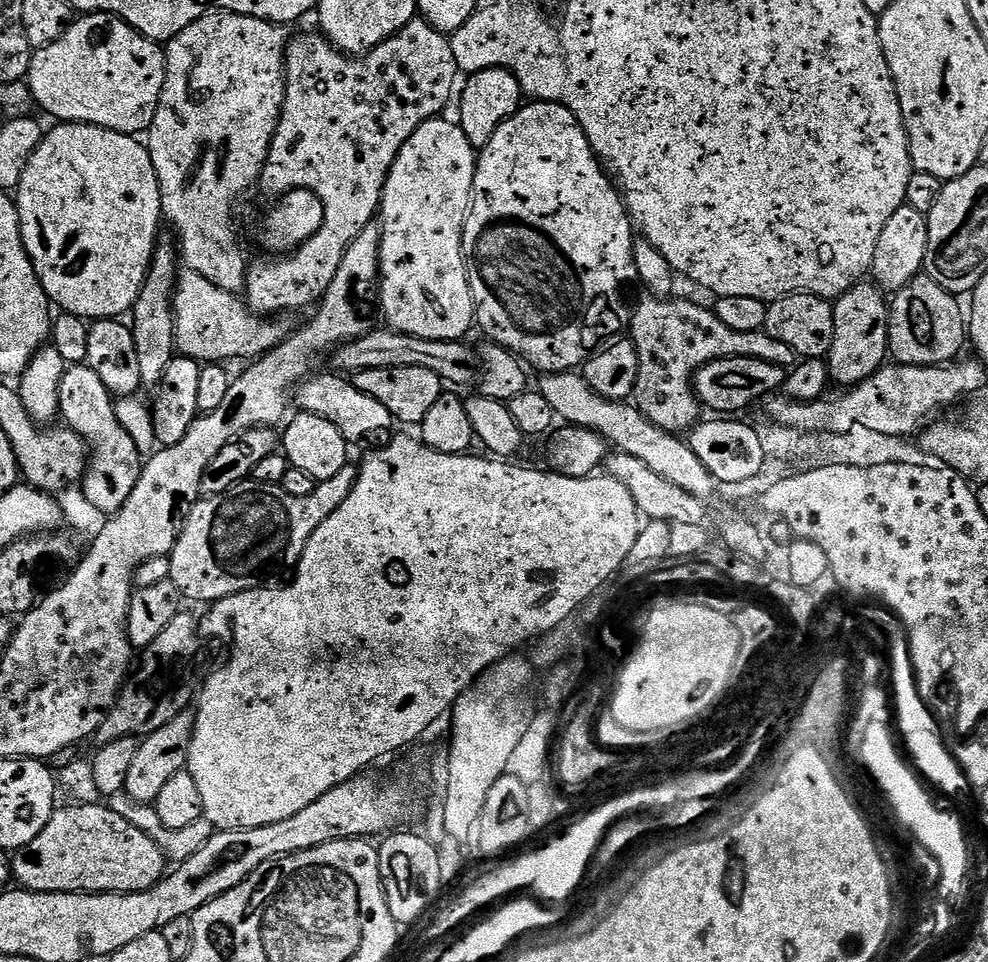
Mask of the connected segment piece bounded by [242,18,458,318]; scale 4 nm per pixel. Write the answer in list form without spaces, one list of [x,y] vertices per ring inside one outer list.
[[[423,18],[414,19],[406,26],[402,26],[402,30],[398,30],[390,38],[386,38],[378,46],[374,46],[362,56],[349,56],[333,46],[323,35],[315,35],[296,36],[293,40],[291,37],[287,41],[284,50],[284,105],[282,106],[282,114],[278,118],[278,126],[274,130],[274,138],[270,142],[270,150],[264,163],[264,169],[260,172],[258,188],[261,188],[266,195],[272,196],[271,198],[279,198],[287,192],[293,192],[296,188],[310,190],[322,202],[324,217],[322,218],[322,226],[307,242],[301,244],[295,252],[291,254],[272,254],[267,257],[269,260],[255,261],[253,259],[249,263],[248,280],[244,284],[242,296],[248,307],[261,318],[272,318],[277,314],[296,314],[299,308],[309,307],[308,309],[311,309],[313,305],[323,298],[330,286],[330,282],[334,282],[334,274],[338,274],[338,266],[342,263],[342,258],[346,258],[346,250],[350,250],[350,242],[354,242],[354,238],[358,238],[358,234],[362,234],[362,230],[366,230],[366,226],[377,219],[380,211],[380,199],[386,186],[386,178],[394,166],[394,158],[398,158],[398,150],[402,150],[402,146],[406,146],[410,134],[414,134],[414,130],[418,130],[418,126],[422,126],[427,120],[437,119],[443,113],[440,111],[451,100],[453,103],[454,93],[458,88],[458,80],[456,84],[458,69],[454,62],[451,39],[434,26],[430,26],[427,20]]]

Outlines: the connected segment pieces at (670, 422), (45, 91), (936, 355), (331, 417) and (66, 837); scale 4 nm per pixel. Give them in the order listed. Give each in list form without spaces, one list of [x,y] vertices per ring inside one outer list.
[[[644,298],[644,301],[631,313],[630,339],[638,350],[638,378],[634,393],[635,407],[639,408],[642,415],[651,424],[673,434],[687,433],[695,428],[701,419],[702,405],[696,399],[692,378],[696,375],[696,371],[712,360],[724,360],[728,356],[749,356],[762,362],[781,364],[785,370],[791,369],[798,360],[796,352],[790,350],[790,346],[770,338],[767,332],[763,330],[759,332],[730,330],[730,326],[725,326],[716,317],[715,311],[711,307],[697,304],[691,298]]]
[[[89,12],[73,19],[72,24],[58,38],[58,42],[50,42],[50,46],[37,48],[32,52],[32,61],[28,67],[26,81],[32,91],[35,107],[41,112],[49,112],[56,122],[71,122],[74,124],[93,124],[99,128],[109,128],[115,132],[127,132],[129,134],[144,134],[154,122],[154,114],[158,110],[158,102],[162,94],[162,86],[166,82],[166,66],[168,58],[165,49],[157,41],[146,38],[137,28],[132,28],[121,16],[113,16],[111,12]]]
[[[923,274],[915,276],[900,292],[890,300],[888,314],[888,346],[893,361],[902,364],[931,364],[944,366],[961,355],[960,347],[966,344],[966,316],[960,313],[960,304],[953,293],[948,292],[938,282]]]
[[[335,371],[332,372],[324,372],[321,376],[309,375],[296,385],[294,404],[295,407],[297,404],[300,412],[326,418],[326,422],[335,426],[338,434],[342,434],[342,438],[349,442],[364,440],[367,436],[376,436],[379,432],[386,431],[388,427],[393,427],[394,421],[390,410],[386,410],[382,402],[370,398],[370,394],[362,394],[362,390],[358,390],[358,386],[354,386],[351,379]]]
[[[104,802],[94,804],[69,803],[69,808],[57,807],[50,822],[26,846],[11,853],[12,880],[30,892],[141,892],[154,886],[166,875],[166,857],[155,840],[116,814]]]

